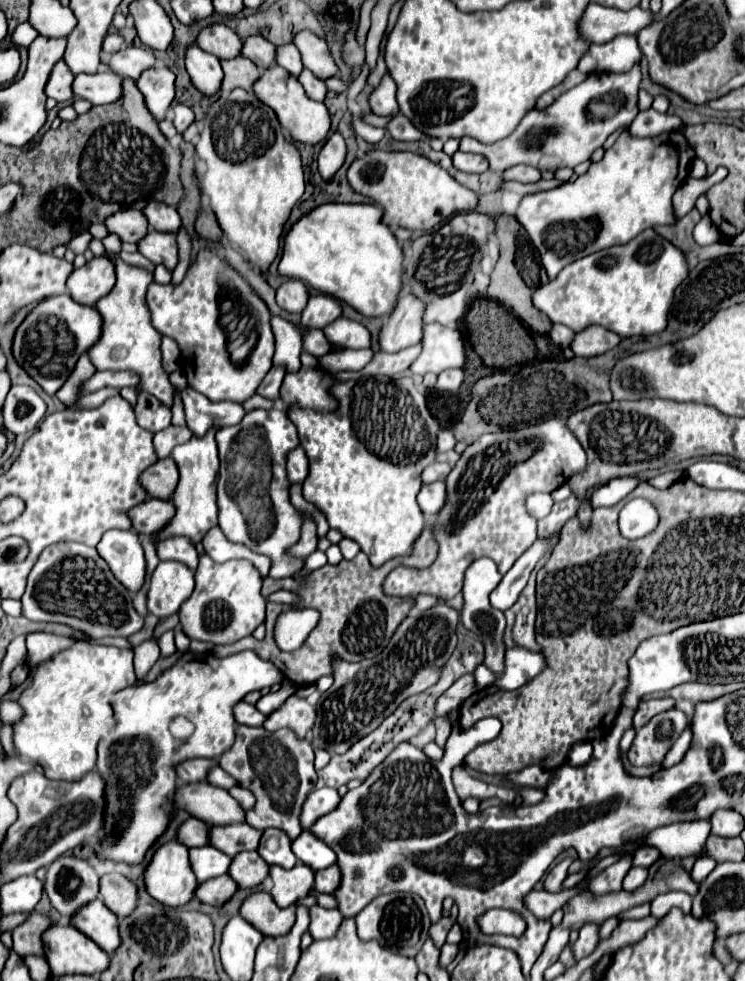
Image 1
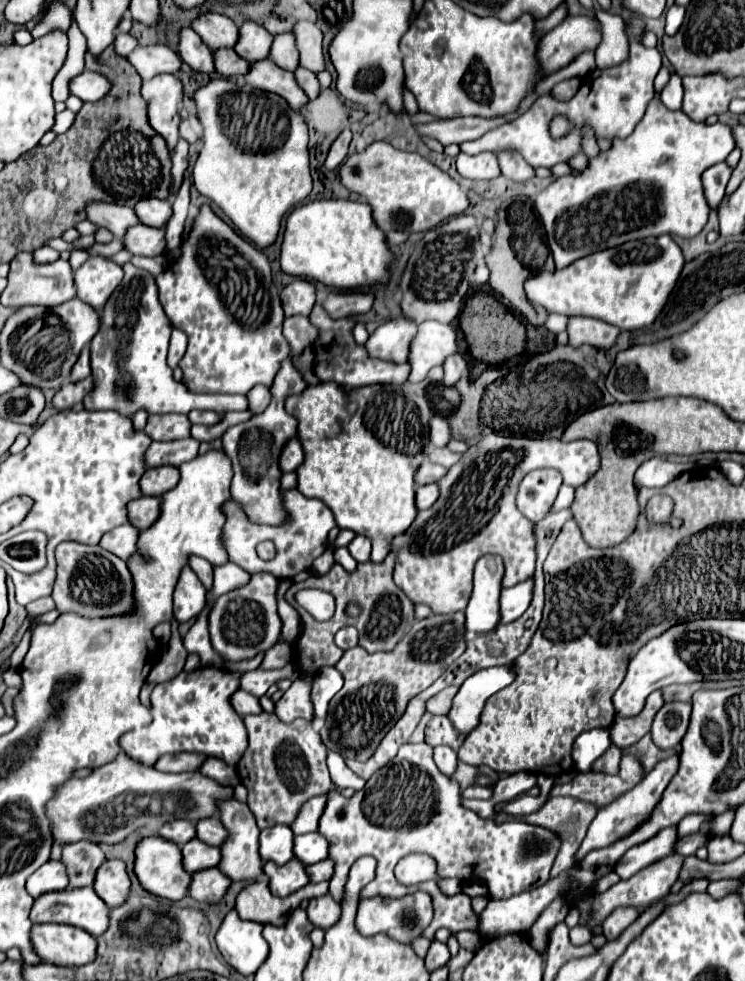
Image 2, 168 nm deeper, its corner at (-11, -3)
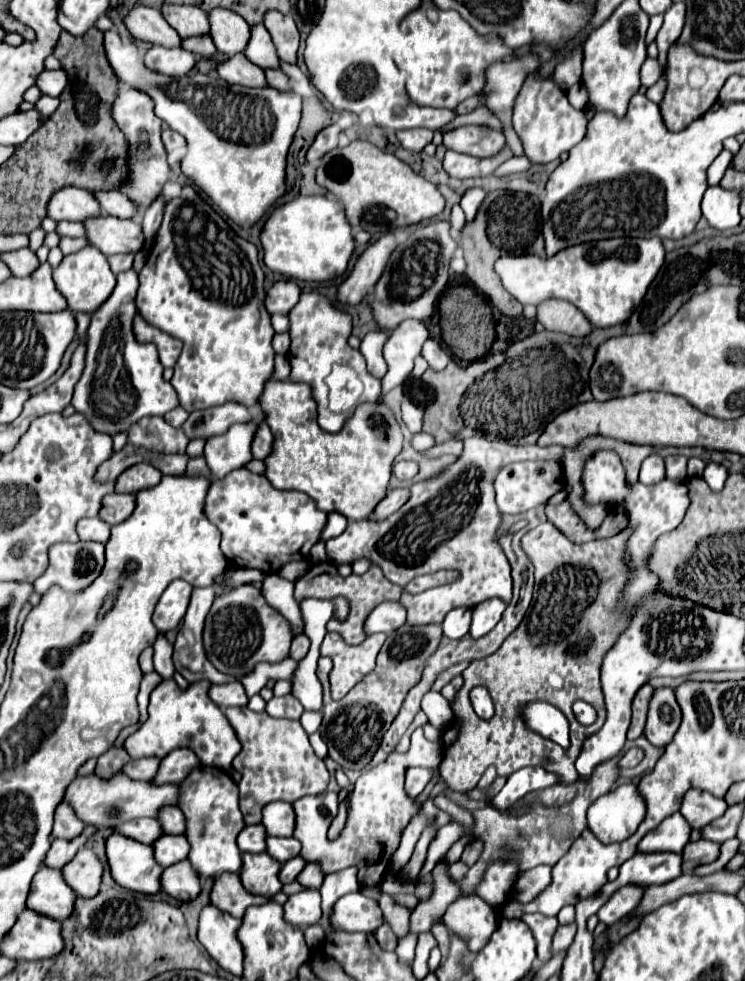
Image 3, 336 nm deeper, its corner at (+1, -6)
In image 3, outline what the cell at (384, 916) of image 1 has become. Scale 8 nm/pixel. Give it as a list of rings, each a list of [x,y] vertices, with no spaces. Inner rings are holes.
[[[354,892],[342,896],[332,912],[332,924],[346,932],[376,932],[382,926],[382,912],[376,900]]]

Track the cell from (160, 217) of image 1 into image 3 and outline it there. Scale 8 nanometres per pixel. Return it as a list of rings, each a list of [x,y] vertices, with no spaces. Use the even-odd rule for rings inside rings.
[[[106,192],[106,194],[94,194],[96,200],[102,206],[102,212],[116,216],[116,218],[136,218],[138,206],[124,194],[124,192]]]

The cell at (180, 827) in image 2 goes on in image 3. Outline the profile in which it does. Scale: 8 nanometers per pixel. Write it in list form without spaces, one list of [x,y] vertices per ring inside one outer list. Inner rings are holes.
[[[140,818],[138,822],[128,822],[126,826],[120,826],[118,832],[144,844],[154,844],[164,834],[160,828],[160,822],[154,818]]]

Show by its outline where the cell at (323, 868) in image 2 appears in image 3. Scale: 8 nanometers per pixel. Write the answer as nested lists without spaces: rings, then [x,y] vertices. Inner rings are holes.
[[[302,856],[292,858],[290,862],[282,864],[282,870],[280,870],[280,880],[282,880],[282,884],[290,884],[290,882],[294,882],[296,876],[304,870],[304,866],[306,866],[306,860],[304,860]]]

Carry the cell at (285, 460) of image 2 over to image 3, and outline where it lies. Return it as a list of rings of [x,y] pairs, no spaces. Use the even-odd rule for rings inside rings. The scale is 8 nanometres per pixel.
[[[262,424],[258,428],[258,434],[254,436],[254,446],[252,446],[252,454],[256,460],[266,460],[270,454],[272,454],[272,444],[274,444],[274,438],[272,438],[272,432],[266,424]]]

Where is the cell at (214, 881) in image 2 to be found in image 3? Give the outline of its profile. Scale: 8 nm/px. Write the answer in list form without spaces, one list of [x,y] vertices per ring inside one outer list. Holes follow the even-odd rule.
[[[188,860],[178,862],[162,872],[162,890],[176,900],[194,900],[202,890],[200,876]]]

